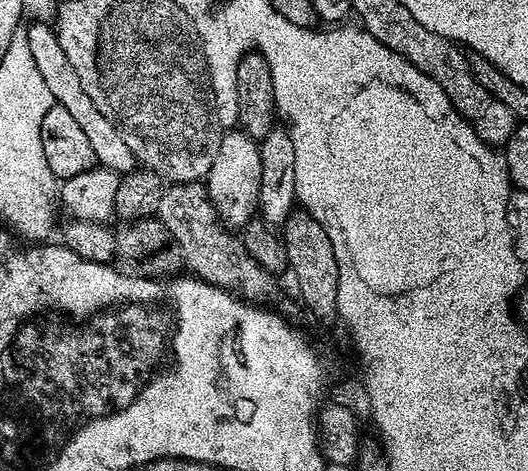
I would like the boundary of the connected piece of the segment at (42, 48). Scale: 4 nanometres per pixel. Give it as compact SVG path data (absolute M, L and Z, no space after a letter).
M34 23L31 29L25 30L27 41L31 47L32 57L36 61L38 70L44 75L45 83L52 93L54 104L64 107L71 113L72 119L76 119L76 124L84 130L84 135L88 143L92 143L94 160L101 168L111 169L113 173L127 175L133 173L136 162L128 143L120 136L120 131L100 111L96 108L96 103L88 99L88 94L84 92L84 86L80 83L80 78L76 76L76 70L72 68L72 63L68 63L68 55L64 55L64 47L60 47L57 32L50 29L46 23Z

